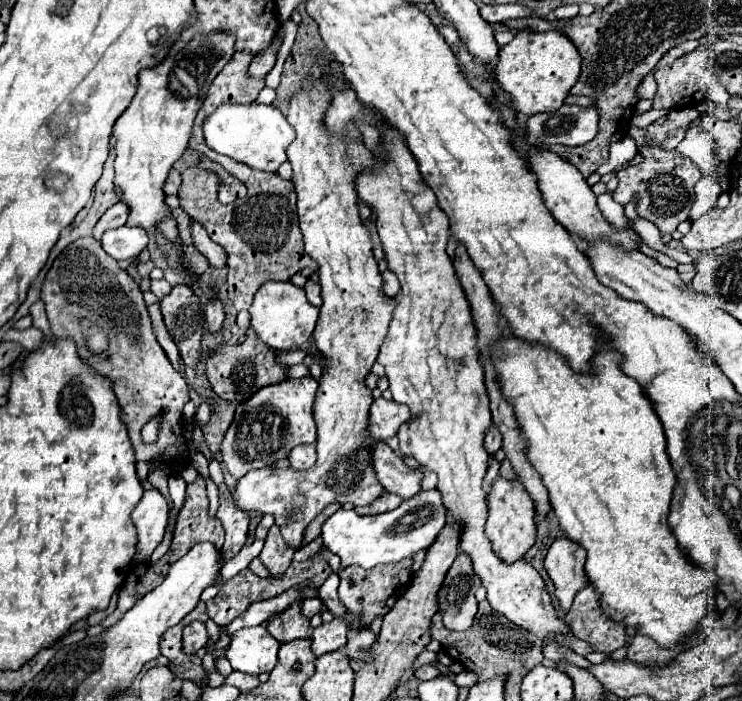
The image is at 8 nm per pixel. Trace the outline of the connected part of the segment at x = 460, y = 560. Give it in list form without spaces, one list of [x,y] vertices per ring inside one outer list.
[[[459,554],[439,590],[439,610],[447,630],[465,632],[473,626],[473,618],[477,614],[475,592],[479,586],[481,580],[473,572],[471,558],[467,554]]]

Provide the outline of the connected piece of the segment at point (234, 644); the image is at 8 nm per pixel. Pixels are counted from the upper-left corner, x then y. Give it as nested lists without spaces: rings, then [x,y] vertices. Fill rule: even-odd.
[[[261,626],[241,628],[231,636],[227,658],[233,670],[247,674],[271,672],[277,664],[279,642]]]

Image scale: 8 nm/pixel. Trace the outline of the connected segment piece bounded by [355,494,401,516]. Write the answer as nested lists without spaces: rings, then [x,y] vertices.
[[[383,494],[379,498],[375,498],[371,504],[367,506],[357,506],[355,512],[361,516],[369,516],[369,514],[383,514],[389,510],[395,510],[401,504],[401,498],[395,494]]]

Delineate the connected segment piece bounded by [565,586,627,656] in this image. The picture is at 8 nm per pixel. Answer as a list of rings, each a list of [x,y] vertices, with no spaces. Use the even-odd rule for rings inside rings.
[[[593,586],[579,590],[569,614],[565,616],[565,622],[569,624],[571,632],[577,638],[589,642],[595,652],[603,652],[609,656],[627,644],[625,626],[613,622],[601,610]]]

